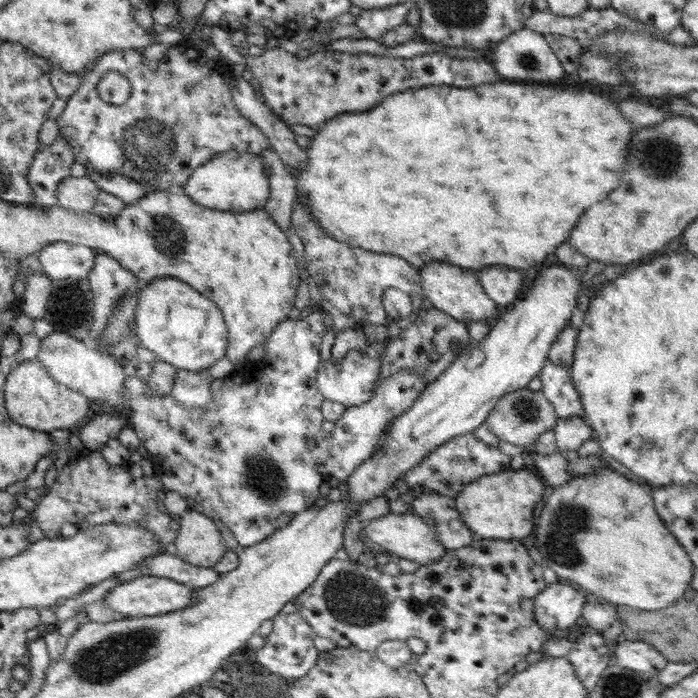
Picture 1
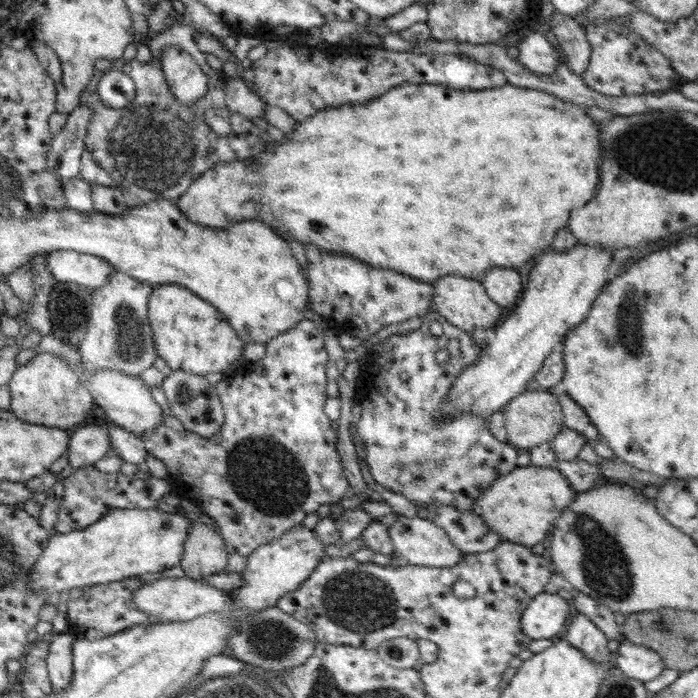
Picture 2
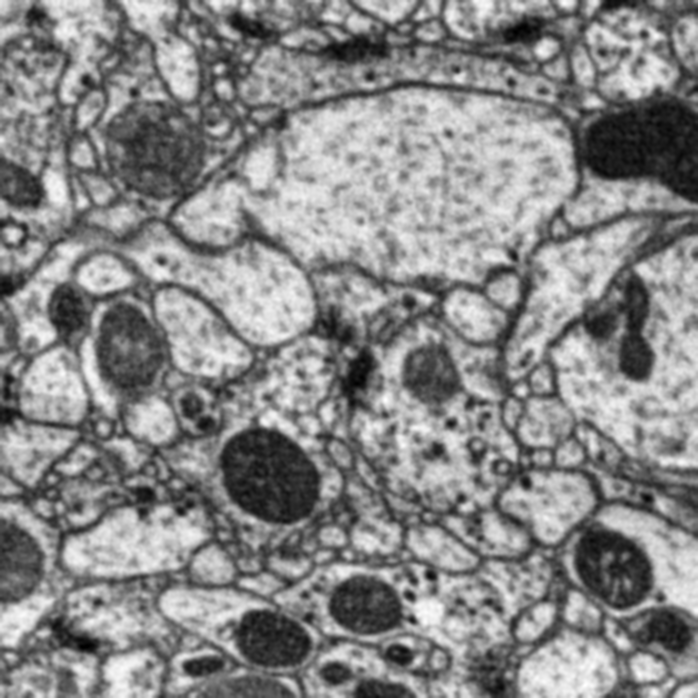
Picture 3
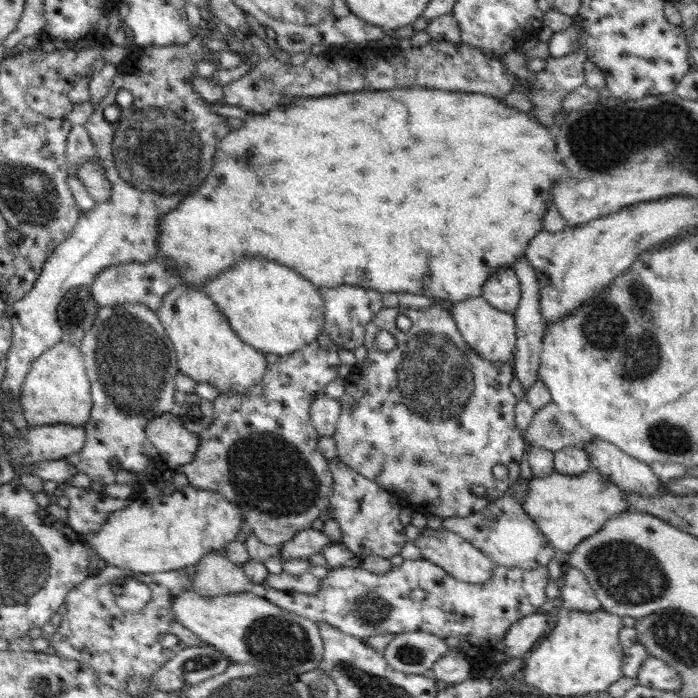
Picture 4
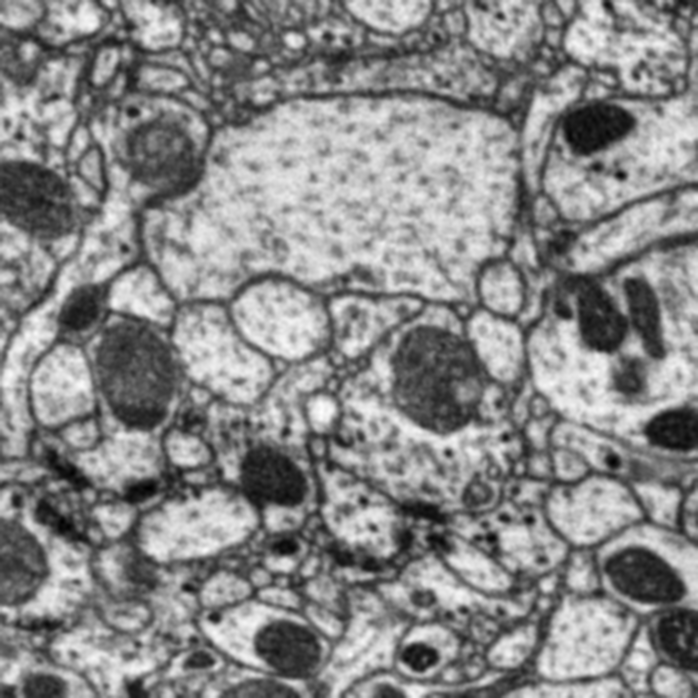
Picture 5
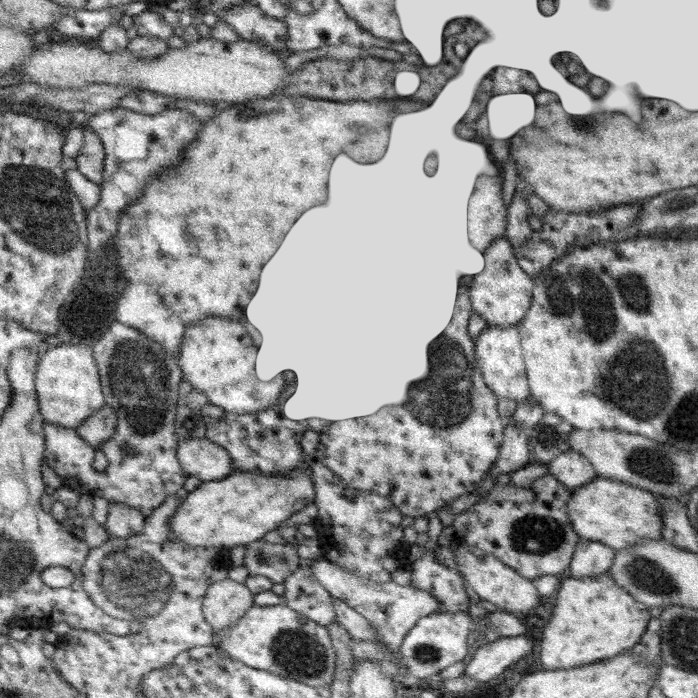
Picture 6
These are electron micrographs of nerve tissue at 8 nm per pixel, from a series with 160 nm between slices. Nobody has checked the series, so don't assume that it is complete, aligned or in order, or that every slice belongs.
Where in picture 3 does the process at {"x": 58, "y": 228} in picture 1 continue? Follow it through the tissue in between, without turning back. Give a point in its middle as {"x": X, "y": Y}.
{"x": 262, "y": 291}

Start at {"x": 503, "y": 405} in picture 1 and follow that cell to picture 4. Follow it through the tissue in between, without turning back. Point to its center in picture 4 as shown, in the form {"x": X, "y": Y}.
{"x": 553, "y": 428}

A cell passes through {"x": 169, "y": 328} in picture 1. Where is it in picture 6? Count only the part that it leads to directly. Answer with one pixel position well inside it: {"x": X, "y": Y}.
{"x": 218, "y": 356}

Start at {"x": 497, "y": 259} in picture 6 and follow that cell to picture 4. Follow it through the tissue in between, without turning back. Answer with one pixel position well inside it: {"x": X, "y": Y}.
{"x": 503, "y": 291}

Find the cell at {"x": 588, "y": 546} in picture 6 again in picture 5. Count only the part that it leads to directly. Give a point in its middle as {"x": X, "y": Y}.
{"x": 581, "y": 578}

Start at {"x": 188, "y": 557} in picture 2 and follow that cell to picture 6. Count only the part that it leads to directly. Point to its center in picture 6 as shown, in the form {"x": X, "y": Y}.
{"x": 227, "y": 602}

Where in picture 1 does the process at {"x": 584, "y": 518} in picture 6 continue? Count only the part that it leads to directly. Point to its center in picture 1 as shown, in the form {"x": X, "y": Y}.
{"x": 499, "y": 507}

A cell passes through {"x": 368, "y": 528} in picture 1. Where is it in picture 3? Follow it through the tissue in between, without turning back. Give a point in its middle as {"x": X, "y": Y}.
{"x": 431, "y": 543}

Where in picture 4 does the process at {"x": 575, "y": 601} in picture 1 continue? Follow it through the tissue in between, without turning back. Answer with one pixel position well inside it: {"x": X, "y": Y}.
{"x": 524, "y": 635}

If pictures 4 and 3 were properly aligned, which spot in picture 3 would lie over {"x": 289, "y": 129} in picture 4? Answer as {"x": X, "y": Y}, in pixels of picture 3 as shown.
{"x": 289, "y": 129}

